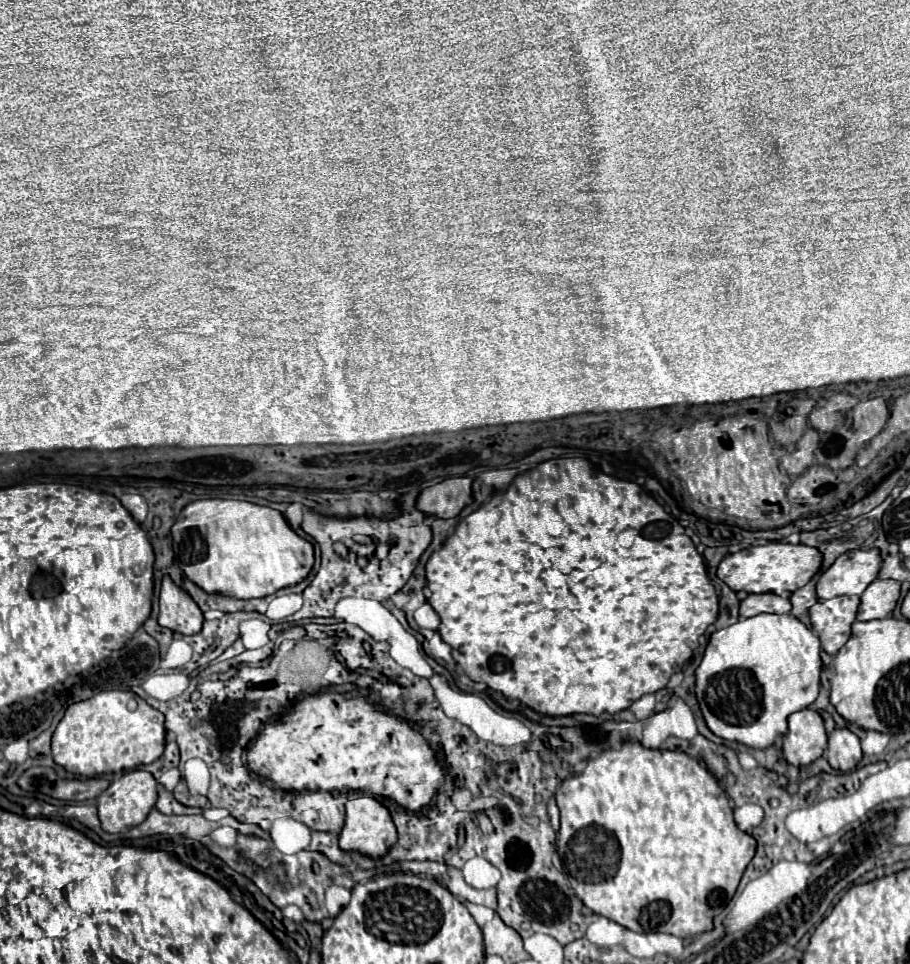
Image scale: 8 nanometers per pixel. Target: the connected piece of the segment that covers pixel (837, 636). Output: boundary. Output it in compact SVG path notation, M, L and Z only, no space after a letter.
M837 596L811 608L811 628L827 654L837 654L851 636L851 624L859 608L859 596Z

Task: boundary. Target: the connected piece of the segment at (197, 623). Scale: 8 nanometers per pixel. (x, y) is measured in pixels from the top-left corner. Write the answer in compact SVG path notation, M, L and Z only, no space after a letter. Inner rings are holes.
M169 576L163 578L159 604L159 626L179 634L197 634L201 630L203 612L191 600L191 596L187 596L187 592L173 584Z

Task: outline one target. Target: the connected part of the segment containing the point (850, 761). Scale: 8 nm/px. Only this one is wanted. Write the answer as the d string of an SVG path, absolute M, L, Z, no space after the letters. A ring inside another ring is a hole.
M835 728L829 734L827 760L833 770L851 772L857 768L861 758L863 758L861 742L853 732L849 732L847 728Z

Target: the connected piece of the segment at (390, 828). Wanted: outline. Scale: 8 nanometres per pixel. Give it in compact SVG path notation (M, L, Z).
M357 796L353 800L347 800L345 810L347 810L347 818L339 834L339 848L347 852L359 852L375 860L387 856L391 846L397 842L397 830L391 822L389 810L381 802L377 802L373 796Z

